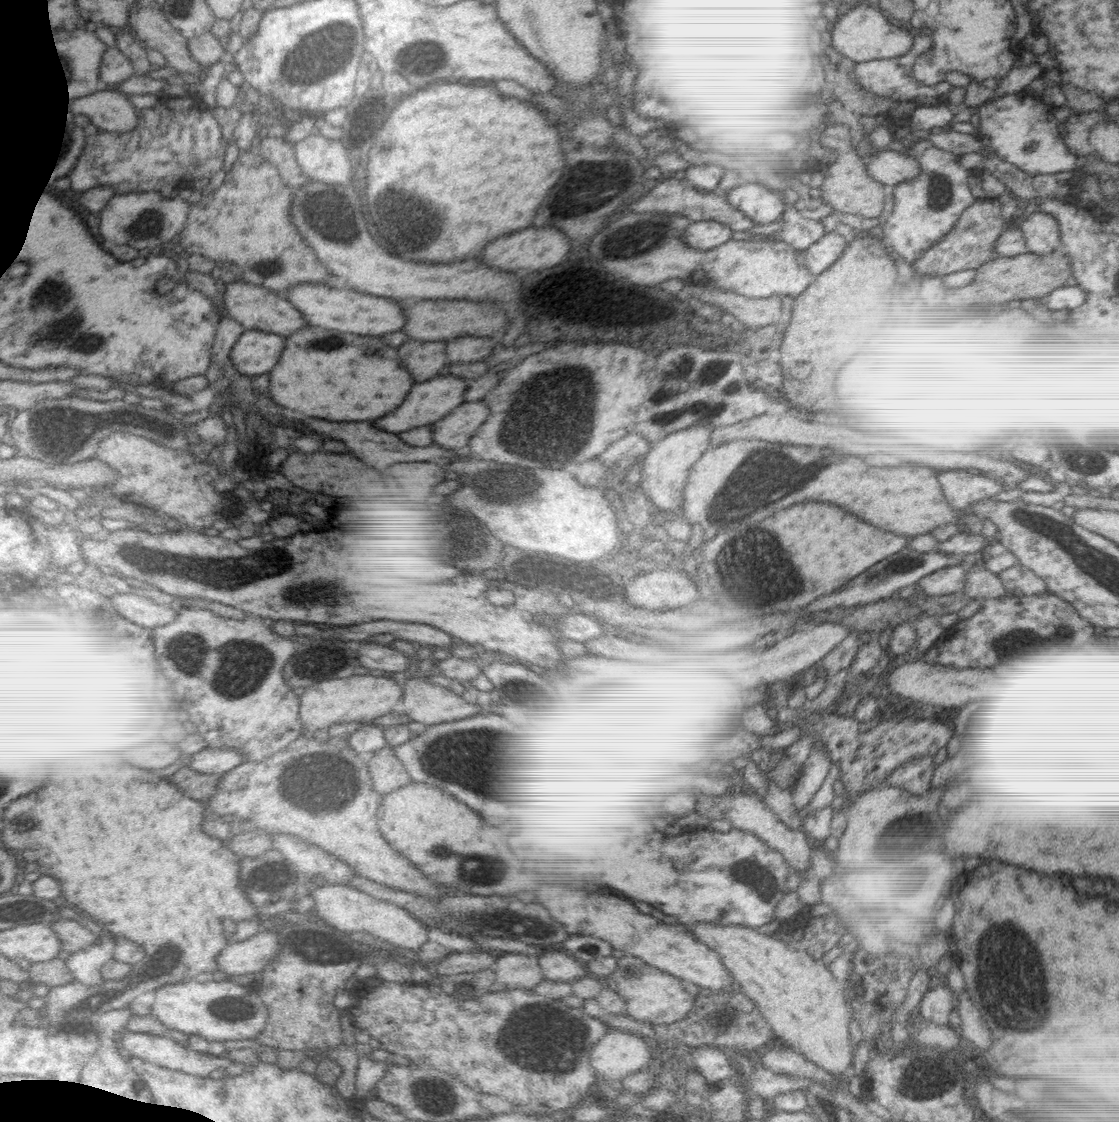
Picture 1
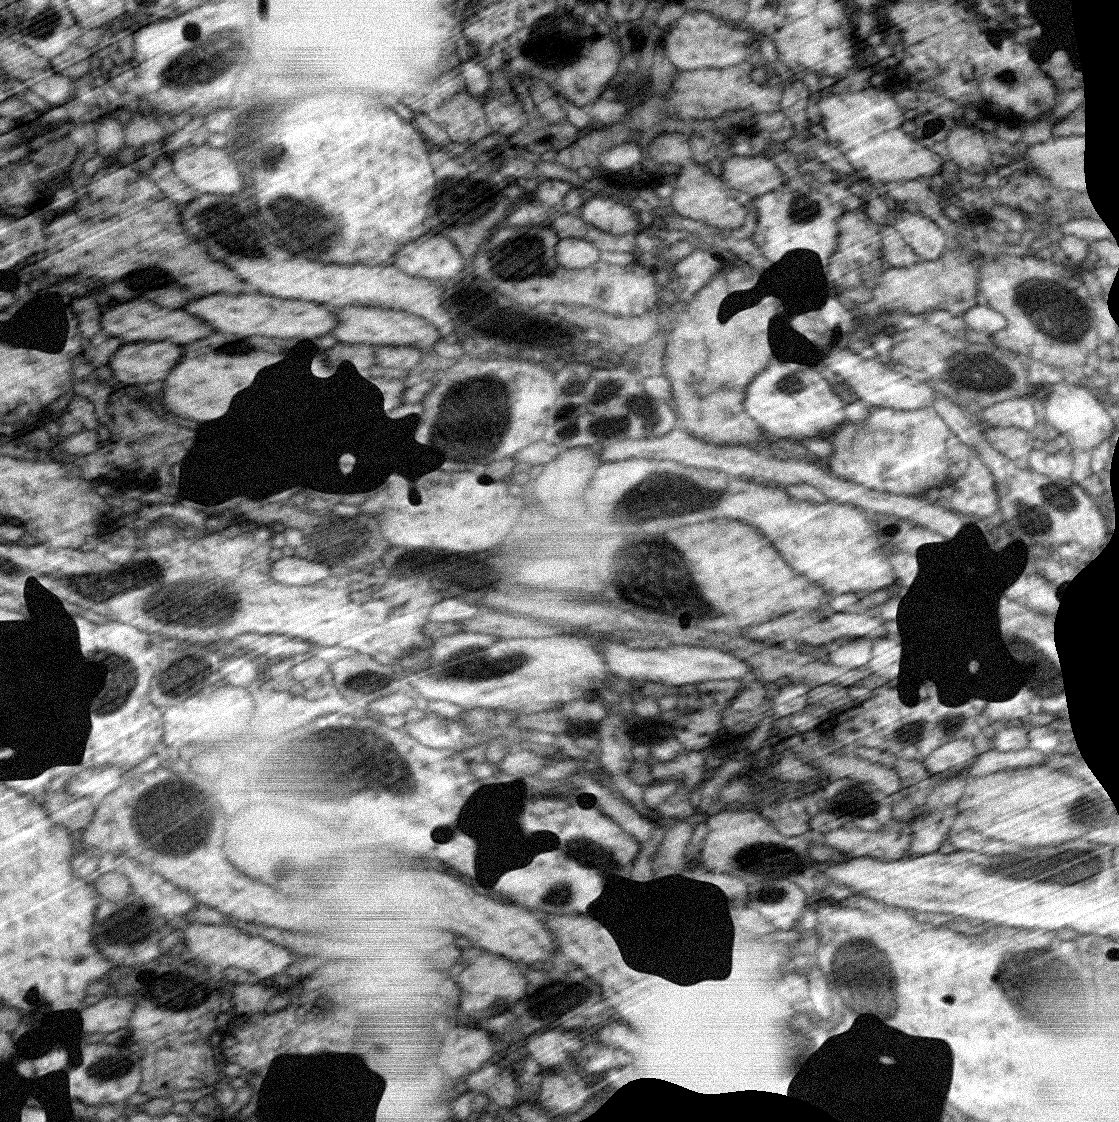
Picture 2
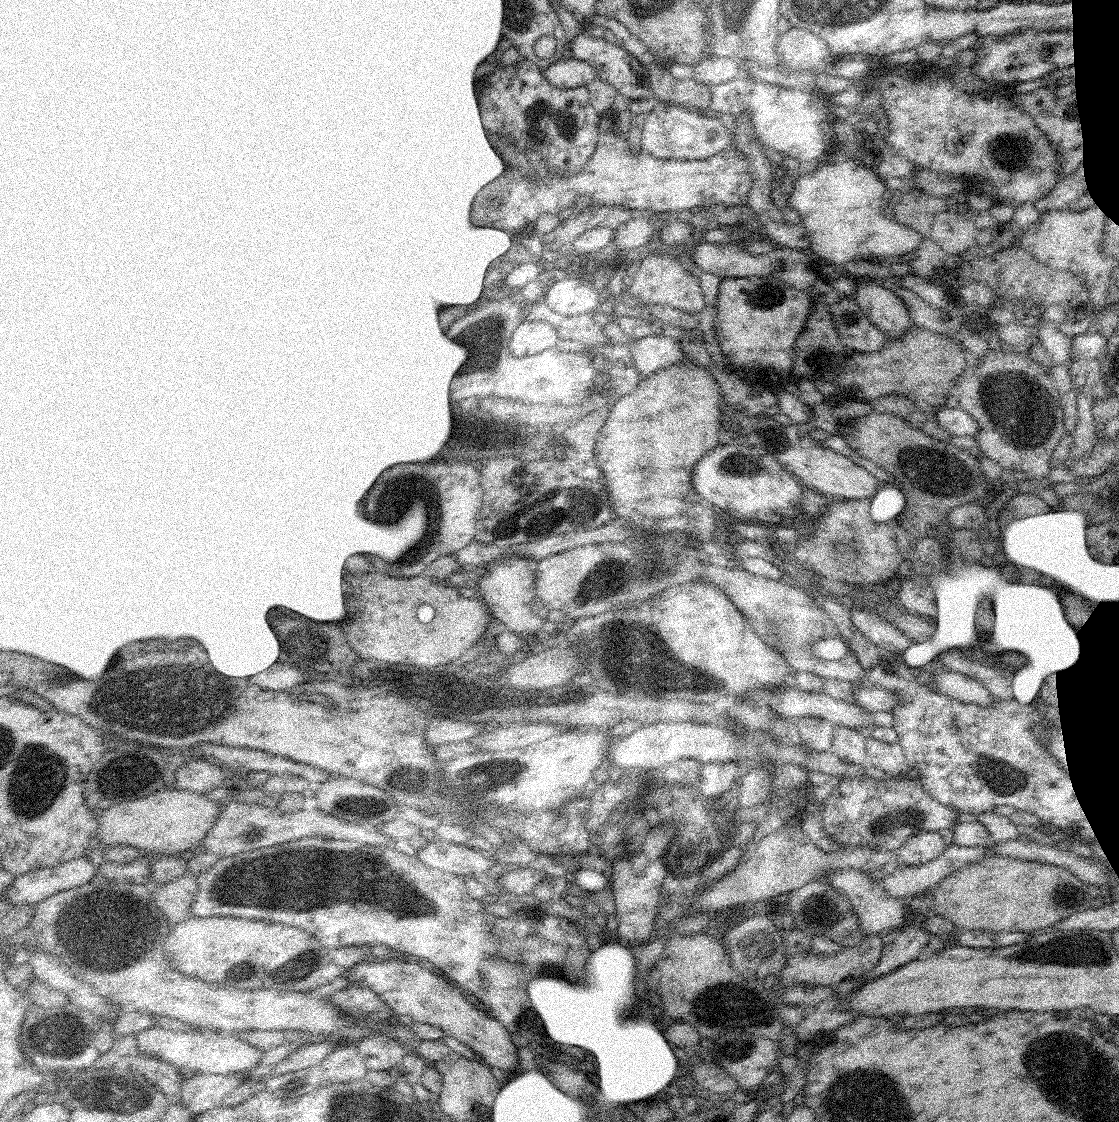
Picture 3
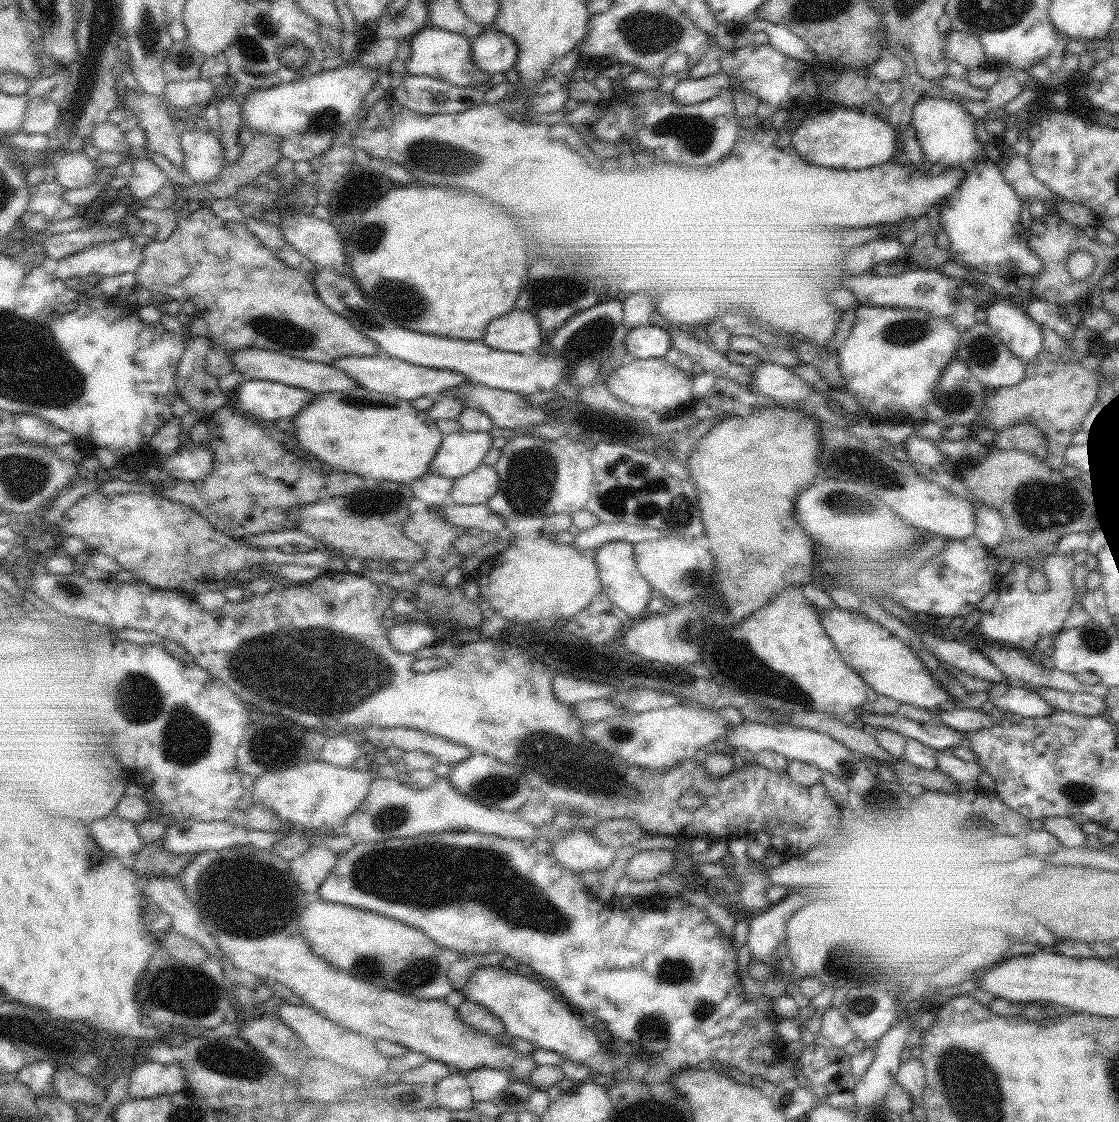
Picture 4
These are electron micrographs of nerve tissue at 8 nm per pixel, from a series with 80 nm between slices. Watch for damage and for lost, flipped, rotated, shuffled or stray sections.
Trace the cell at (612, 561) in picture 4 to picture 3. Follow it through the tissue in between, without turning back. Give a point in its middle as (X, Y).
(508, 584)

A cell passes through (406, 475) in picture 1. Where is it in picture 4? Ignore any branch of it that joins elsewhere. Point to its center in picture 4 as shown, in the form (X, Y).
(428, 529)

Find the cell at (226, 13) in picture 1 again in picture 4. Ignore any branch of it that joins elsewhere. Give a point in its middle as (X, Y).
(212, 14)

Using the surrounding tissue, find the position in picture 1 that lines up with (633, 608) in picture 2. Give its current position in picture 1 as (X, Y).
(751, 607)

